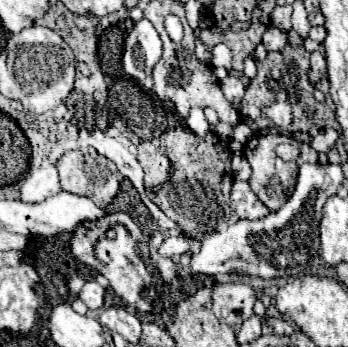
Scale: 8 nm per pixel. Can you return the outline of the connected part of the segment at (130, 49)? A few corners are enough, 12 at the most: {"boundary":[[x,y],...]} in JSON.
{"boundary":[[142,18],[126,36],[124,72],[142,82],[162,56],[156,28]]}

